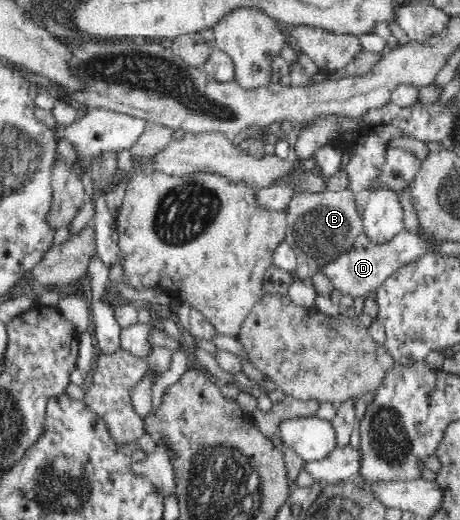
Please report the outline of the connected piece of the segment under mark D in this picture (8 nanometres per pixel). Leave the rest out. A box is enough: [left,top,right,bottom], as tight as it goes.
[317,228,443,299]

